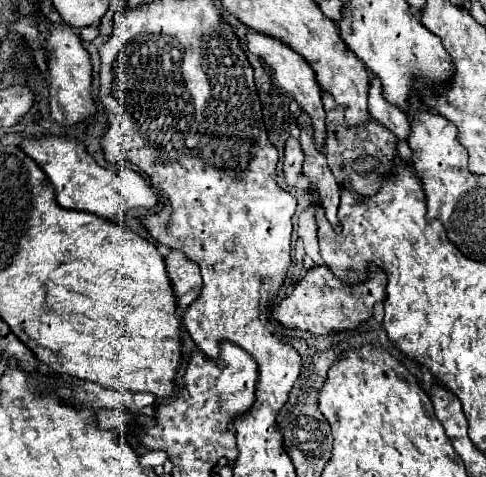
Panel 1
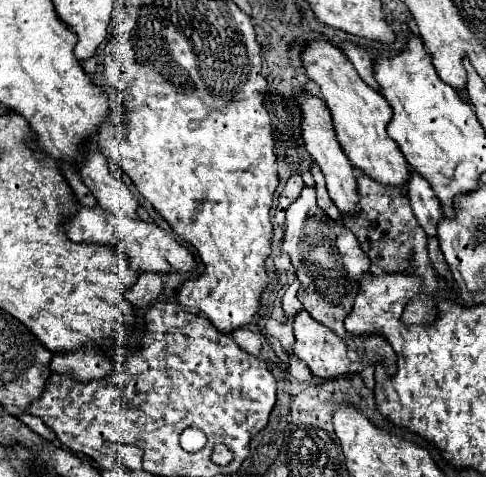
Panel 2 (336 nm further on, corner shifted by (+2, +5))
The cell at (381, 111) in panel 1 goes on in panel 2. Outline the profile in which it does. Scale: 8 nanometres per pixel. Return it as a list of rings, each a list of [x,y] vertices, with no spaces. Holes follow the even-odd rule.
[[[412,173],[408,181],[408,197],[410,197],[412,211],[420,227],[424,229],[424,233],[428,237],[436,237],[436,227],[438,227],[438,221],[442,219],[440,201],[436,199],[432,187],[428,187],[428,183],[418,173]]]

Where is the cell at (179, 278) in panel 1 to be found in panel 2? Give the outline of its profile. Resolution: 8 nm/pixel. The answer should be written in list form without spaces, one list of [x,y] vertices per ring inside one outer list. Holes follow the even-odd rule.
[[[144,273],[138,277],[138,281],[124,293],[124,299],[142,309],[142,307],[148,307],[152,305],[158,295],[162,293],[162,277],[160,275],[152,275],[152,273]]]

